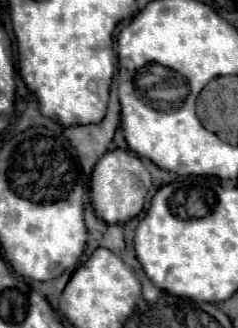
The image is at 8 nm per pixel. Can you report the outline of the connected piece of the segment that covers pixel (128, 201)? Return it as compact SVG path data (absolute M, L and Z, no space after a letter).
M114 148L110 152L106 152L94 166L92 172L92 206L98 218L102 218L108 224L124 224L130 218L138 216L144 208L144 198L148 188L152 186L150 180L150 172L146 170L146 166L142 164L142 160L128 152L128 150L120 150Z

